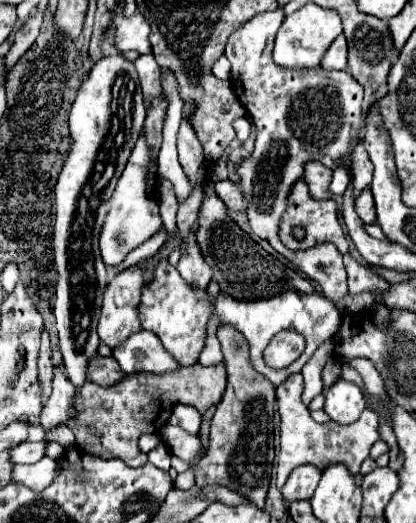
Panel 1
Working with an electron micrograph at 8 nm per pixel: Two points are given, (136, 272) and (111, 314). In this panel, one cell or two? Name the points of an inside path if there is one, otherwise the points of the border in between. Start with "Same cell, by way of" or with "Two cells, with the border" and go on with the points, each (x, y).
Same cell, by way of (115, 286), (109, 301)

